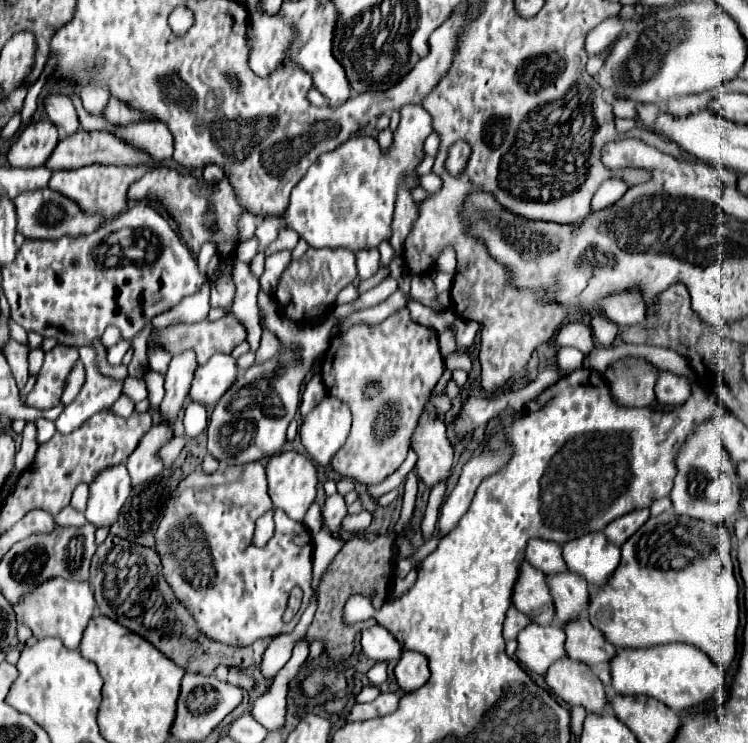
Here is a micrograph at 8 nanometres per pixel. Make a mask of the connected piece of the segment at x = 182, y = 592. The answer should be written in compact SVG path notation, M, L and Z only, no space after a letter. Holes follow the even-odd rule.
M251 462L243 466L227 466L213 474L191 472L185 476L175 492L165 502L165 512L155 532L155 550L163 564L163 576L173 588L177 600L189 610L199 632L215 642L229 646L249 646L259 638L269 638L283 632L283 612L287 608L287 598L293 586L301 586L305 592L301 610L293 618L293 628L299 622L299 616L309 604L313 594L311 590L311 552L313 540L305 524L287 518L283 510L273 508L267 494L265 466L261 462ZM265 512L273 512L275 534L263 550L253 546L255 520Z

